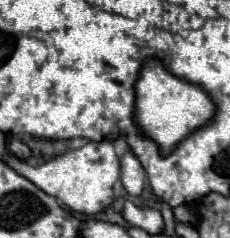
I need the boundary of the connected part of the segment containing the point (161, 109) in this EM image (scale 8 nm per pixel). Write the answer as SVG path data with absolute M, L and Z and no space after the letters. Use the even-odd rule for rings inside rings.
M148 60L146 66L142 66L140 78L136 82L136 124L142 134L160 146L162 154L172 152L180 140L184 140L196 128L208 124L214 116L214 110L214 102L200 86L176 78L158 60Z

